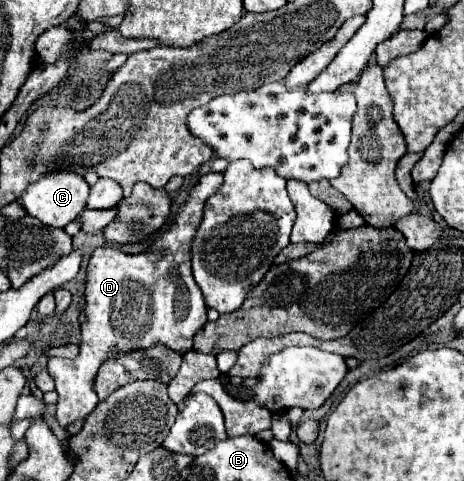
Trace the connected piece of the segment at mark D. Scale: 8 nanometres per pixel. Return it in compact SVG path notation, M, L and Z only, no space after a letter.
M210 172L200 178L188 202L176 216L168 232L156 238L154 246L144 254L124 254L114 248L96 248L88 262L86 276L86 322L82 324L80 354L74 360L50 358L48 372L56 382L58 412L56 418L62 428L74 420L86 418L98 404L92 390L94 376L100 364L112 356L112 350L130 352L136 348L150 348L150 344L166 344L184 354L192 350L194 334L206 324L206 306L200 290L192 290L190 246L202 222L206 198L222 184L222 174Z

